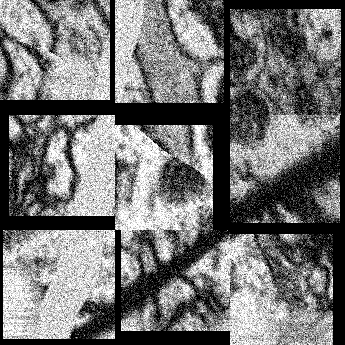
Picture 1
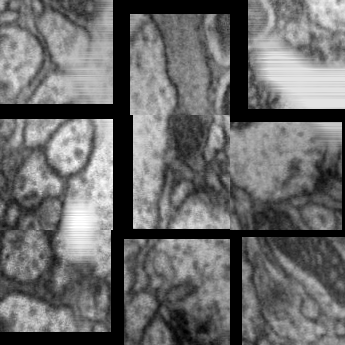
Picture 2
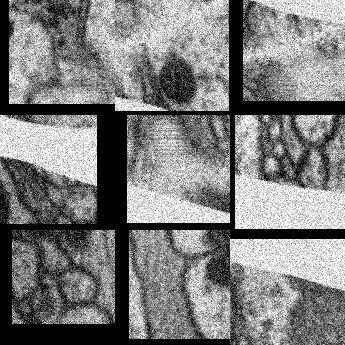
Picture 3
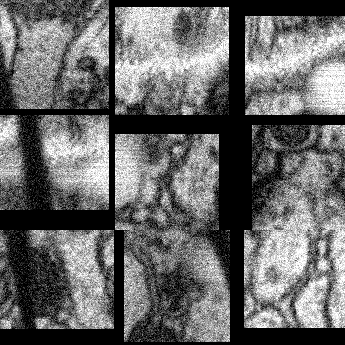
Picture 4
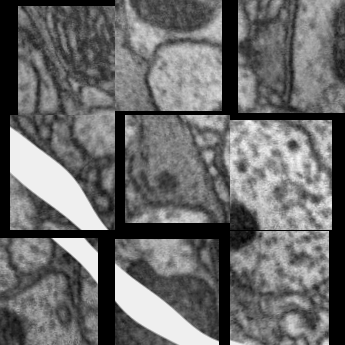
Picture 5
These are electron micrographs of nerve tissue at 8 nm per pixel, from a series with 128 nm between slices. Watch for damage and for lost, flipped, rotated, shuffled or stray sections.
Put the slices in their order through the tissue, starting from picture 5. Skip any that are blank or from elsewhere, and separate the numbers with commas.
5, 3, 4, 1, 2

